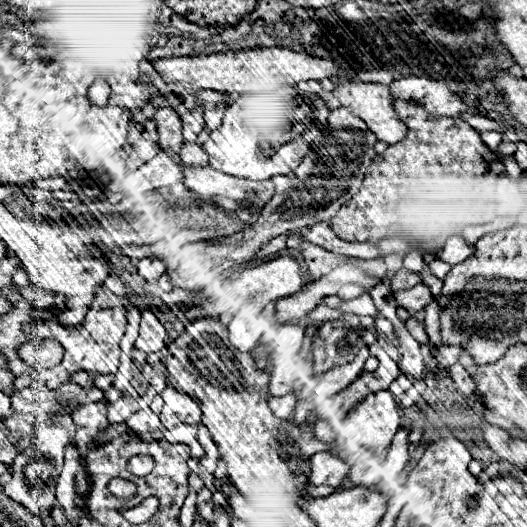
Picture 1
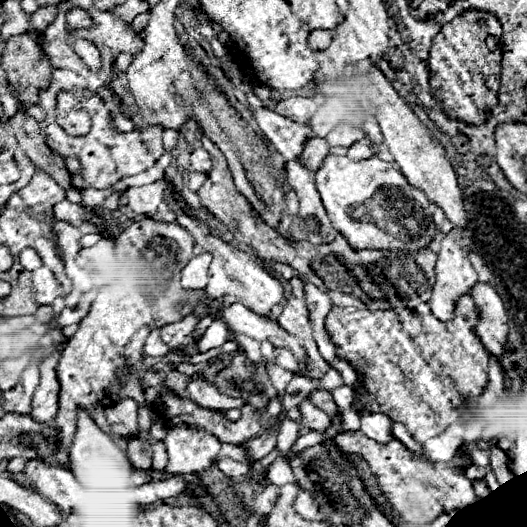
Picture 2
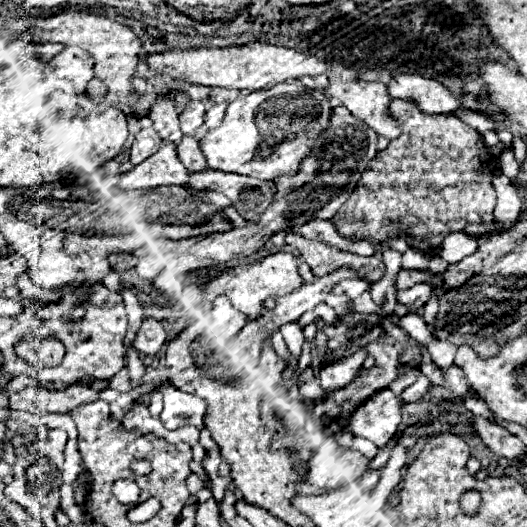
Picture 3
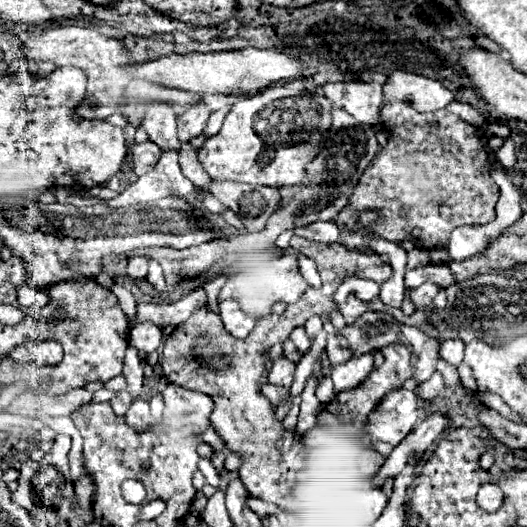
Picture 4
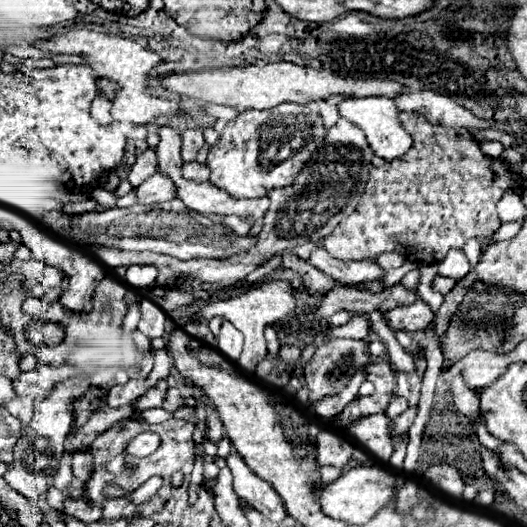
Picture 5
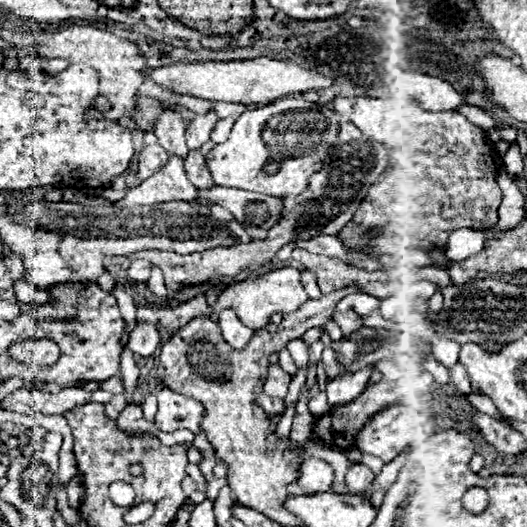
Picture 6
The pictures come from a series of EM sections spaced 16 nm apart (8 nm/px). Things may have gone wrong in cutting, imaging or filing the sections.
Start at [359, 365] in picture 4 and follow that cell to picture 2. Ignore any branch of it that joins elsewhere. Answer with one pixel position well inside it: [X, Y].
[205, 395]

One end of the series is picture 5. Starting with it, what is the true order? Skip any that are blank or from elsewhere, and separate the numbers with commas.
5, 1, 2, 3, 6, 4

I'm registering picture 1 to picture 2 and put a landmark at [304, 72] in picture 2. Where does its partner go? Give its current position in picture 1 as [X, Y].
[118, 122]

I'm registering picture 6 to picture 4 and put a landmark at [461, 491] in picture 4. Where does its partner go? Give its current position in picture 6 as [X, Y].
[444, 492]

